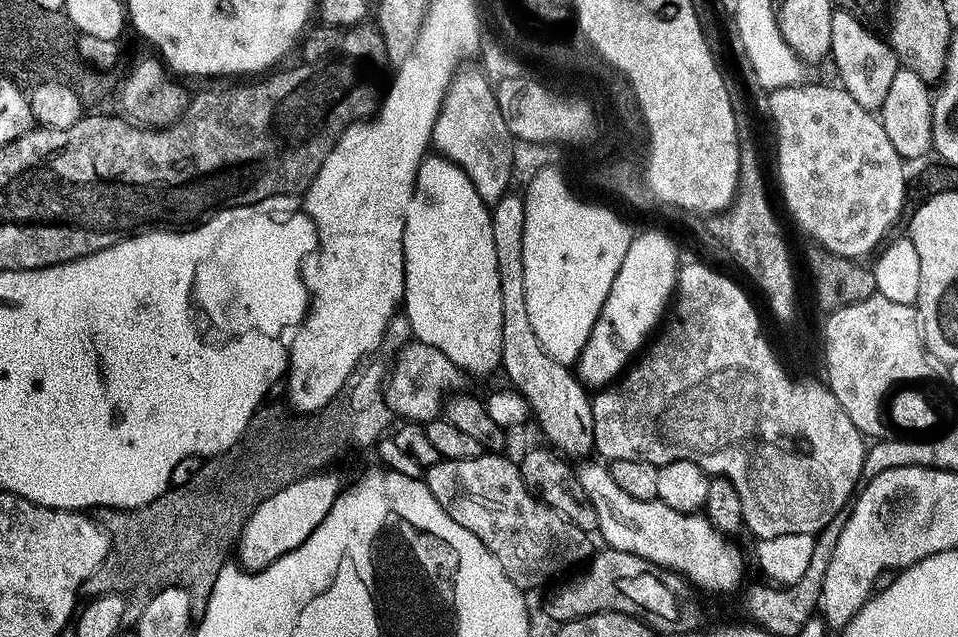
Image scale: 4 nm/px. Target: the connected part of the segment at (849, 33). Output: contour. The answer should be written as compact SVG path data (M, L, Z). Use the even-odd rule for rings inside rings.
M836 10L832 13L831 63L836 63L839 83L868 112L876 112L884 105L886 94L890 94L890 82L894 82L897 61L894 50L884 41L883 36L869 28L853 12Z

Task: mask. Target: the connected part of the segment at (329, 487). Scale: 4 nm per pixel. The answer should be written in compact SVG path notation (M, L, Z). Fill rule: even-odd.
M319 470L290 483L270 502L266 502L246 528L244 540L236 547L237 561L245 571L260 572L282 554L296 549L321 524L340 493L344 482L331 470Z

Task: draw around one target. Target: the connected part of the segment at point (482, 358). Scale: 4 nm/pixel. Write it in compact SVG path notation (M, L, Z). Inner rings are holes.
M439 154L425 155L416 171L416 183L412 190L412 197L406 206L404 215L404 298L402 312L408 315L408 324L417 341L422 344L434 346L434 350L442 350L450 362L460 367L461 372L476 376L484 376L501 367L500 355L502 354L502 294L500 293L500 267L498 266L498 254L494 246L494 230L492 229L492 214L489 205L484 203L483 198L474 190L474 182L470 182L467 176L457 164L452 164Z

